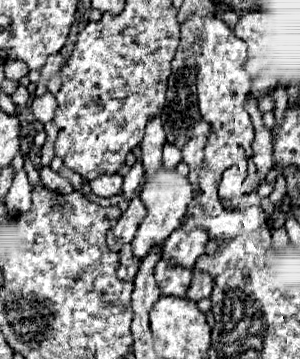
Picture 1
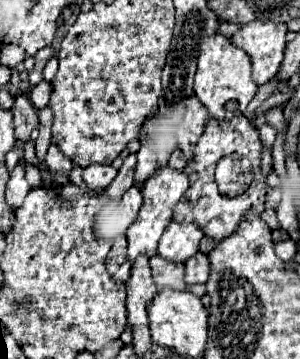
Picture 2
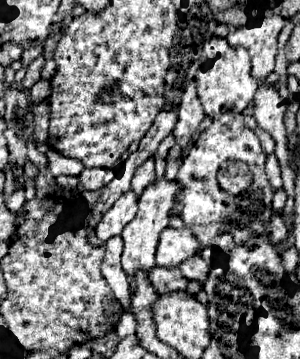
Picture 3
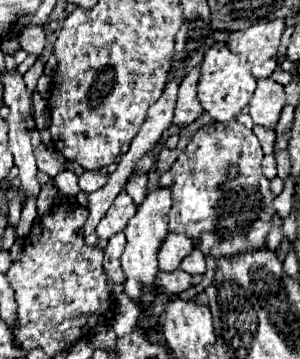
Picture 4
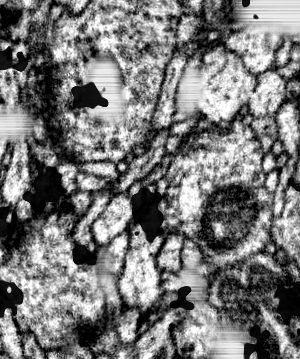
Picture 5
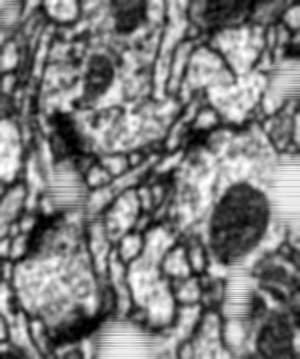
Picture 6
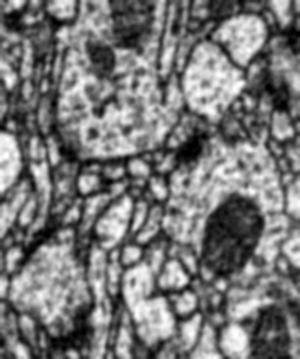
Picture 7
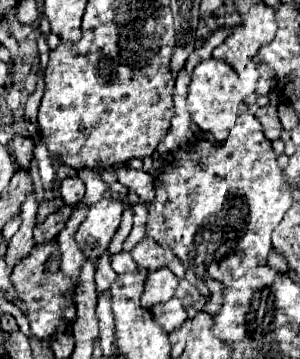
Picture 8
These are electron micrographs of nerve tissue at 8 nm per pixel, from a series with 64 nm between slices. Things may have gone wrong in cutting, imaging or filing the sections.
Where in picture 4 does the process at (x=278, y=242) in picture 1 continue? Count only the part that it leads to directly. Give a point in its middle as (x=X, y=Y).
(x=291, y=265)

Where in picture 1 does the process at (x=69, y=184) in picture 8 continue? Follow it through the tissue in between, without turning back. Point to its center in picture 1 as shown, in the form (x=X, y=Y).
(x=105, y=185)

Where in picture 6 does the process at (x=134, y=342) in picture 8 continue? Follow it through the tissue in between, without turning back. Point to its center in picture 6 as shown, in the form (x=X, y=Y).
(x=152, y=291)

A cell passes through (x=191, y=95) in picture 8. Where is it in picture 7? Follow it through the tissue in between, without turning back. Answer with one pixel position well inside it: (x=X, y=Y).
(x=211, y=82)

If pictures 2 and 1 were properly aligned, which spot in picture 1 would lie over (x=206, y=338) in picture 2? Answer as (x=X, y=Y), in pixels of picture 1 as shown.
(x=209, y=349)

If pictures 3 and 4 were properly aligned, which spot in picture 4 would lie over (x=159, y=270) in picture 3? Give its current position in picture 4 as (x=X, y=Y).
(x=161, y=268)

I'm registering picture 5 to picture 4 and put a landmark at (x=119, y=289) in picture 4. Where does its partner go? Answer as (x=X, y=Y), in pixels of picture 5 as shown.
(x=123, y=294)

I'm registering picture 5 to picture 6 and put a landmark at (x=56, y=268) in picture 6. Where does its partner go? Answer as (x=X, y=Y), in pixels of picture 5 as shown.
(x=37, y=274)

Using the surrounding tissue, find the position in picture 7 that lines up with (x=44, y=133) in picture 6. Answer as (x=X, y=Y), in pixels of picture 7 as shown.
(x=40, y=140)

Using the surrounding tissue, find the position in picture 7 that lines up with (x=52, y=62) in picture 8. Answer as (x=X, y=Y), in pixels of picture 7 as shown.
(x=63, y=56)

